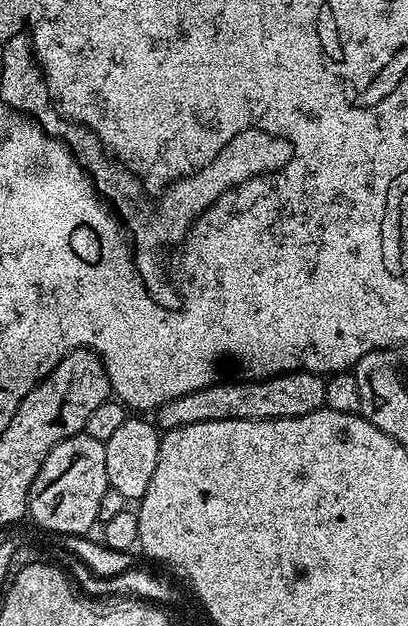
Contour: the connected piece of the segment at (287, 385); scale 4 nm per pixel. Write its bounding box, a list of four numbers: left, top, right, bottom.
[155,373,325,431]

